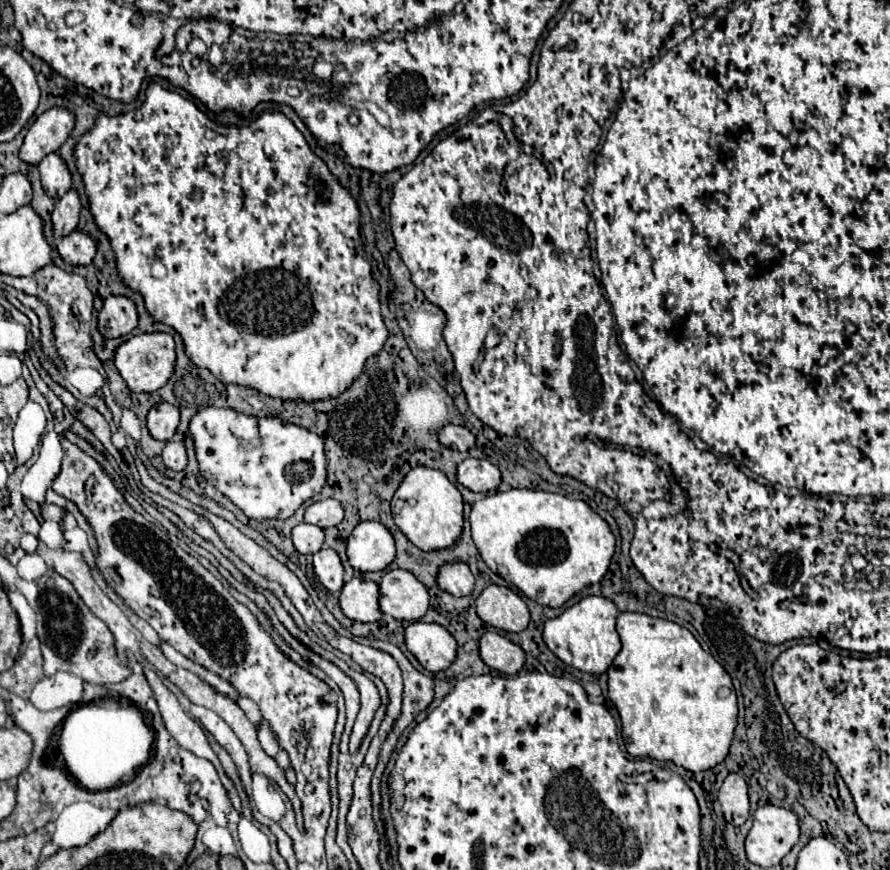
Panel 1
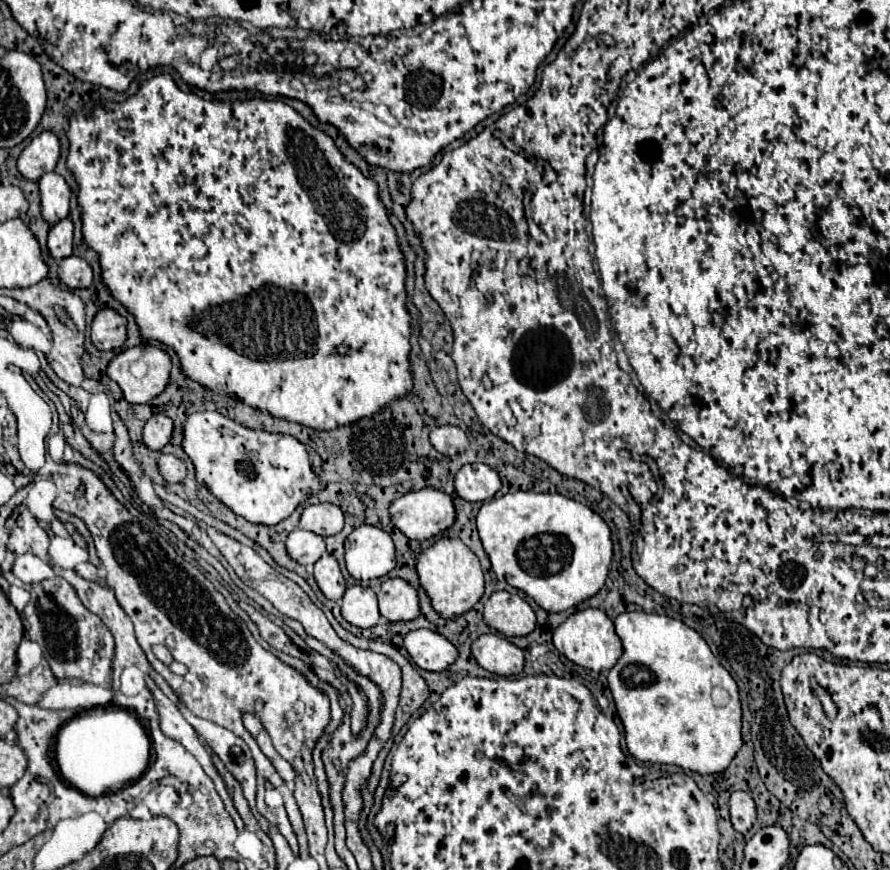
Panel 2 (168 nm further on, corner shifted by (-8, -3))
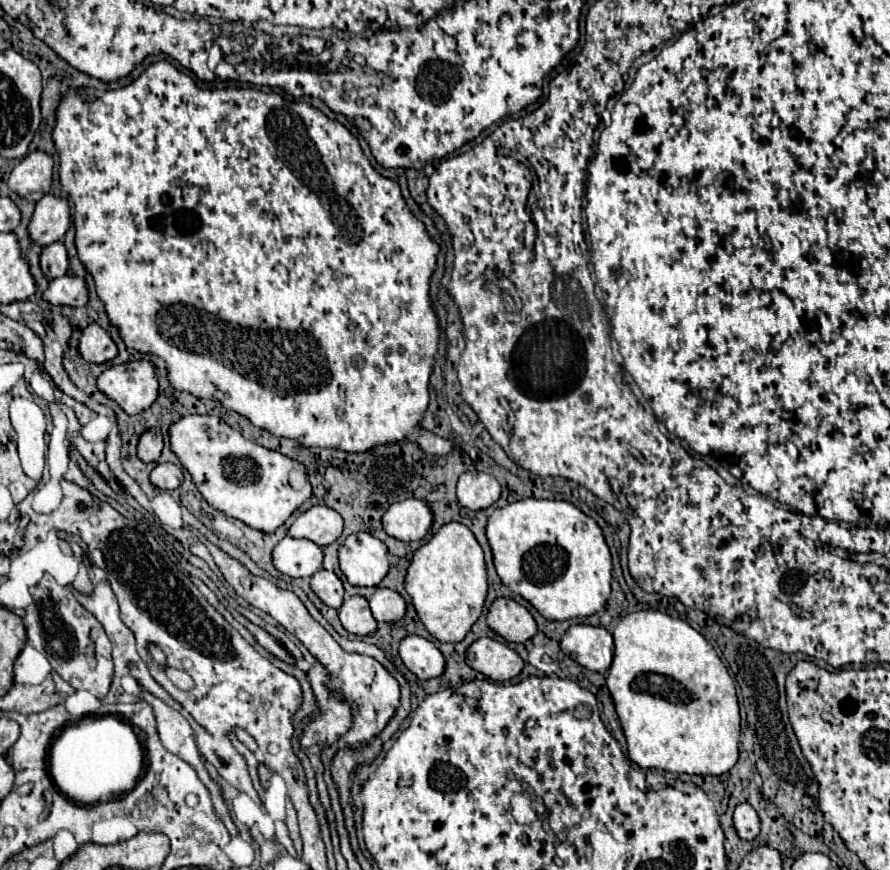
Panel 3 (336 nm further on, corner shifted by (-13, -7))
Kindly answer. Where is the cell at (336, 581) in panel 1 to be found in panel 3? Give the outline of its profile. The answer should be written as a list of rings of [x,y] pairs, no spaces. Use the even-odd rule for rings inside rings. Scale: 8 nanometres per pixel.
[[[320,569],[312,581],[310,581],[310,589],[320,597],[320,601],[332,609],[338,609],[342,605],[342,597],[344,597],[344,587],[342,581],[326,569]]]

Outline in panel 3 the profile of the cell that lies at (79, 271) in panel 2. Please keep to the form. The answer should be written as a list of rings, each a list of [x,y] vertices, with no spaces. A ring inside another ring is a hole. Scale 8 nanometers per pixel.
[[[64,275],[50,281],[48,289],[42,293],[42,299],[50,305],[66,305],[66,307],[82,307],[88,301],[86,283],[76,275]]]

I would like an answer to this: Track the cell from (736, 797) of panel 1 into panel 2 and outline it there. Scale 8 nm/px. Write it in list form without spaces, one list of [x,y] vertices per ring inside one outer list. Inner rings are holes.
[[[735,791],[729,799],[729,809],[731,809],[733,827],[739,833],[747,833],[757,819],[757,809],[755,809],[753,797],[745,791]]]

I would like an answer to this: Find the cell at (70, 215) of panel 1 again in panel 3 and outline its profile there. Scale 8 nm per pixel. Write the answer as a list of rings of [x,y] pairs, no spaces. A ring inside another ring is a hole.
[[[60,241],[52,243],[50,247],[44,247],[42,255],[40,255],[40,267],[42,267],[42,273],[46,275],[46,279],[50,279],[50,281],[66,275],[68,273],[66,247]]]

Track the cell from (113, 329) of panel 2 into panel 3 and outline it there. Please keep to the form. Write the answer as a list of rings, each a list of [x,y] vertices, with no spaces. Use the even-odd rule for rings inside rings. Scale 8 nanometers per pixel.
[[[90,323],[82,331],[82,335],[78,339],[78,351],[90,363],[106,363],[106,361],[114,359],[118,353],[114,341],[98,323]]]

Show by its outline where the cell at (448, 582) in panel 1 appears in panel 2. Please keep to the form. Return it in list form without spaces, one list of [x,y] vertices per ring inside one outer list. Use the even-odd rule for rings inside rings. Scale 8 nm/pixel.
[[[443,537],[433,547],[423,549],[417,557],[417,573],[421,587],[431,597],[433,609],[445,619],[469,611],[483,595],[483,569],[479,559],[459,539]]]

